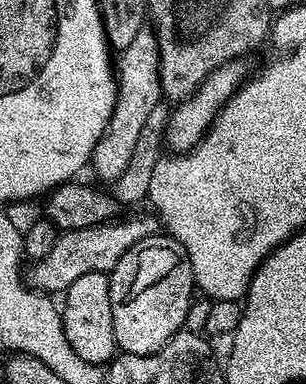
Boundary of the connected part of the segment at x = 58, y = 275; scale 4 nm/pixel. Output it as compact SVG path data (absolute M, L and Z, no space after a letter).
M149 214L134 215L131 219L122 217L117 221L104 223L101 227L61 232L56 245L48 253L48 257L37 260L36 265L31 266L34 267L31 271L29 268L29 286L43 293L55 293L54 291L64 293L70 288L72 281L84 277L84 273L96 273L97 271L109 273L116 265L116 261L120 261L120 257L124 257L124 253L132 249L132 245L159 234L160 220L157 214Z

